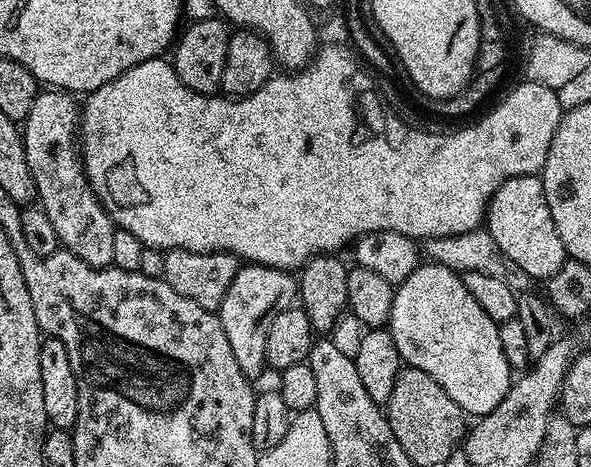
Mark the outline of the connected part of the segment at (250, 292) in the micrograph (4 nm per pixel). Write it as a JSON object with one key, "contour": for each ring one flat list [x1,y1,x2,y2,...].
{"contour":[[262,263,238,266,235,281,231,281,223,297,219,314,223,333,227,333,227,342,231,344,231,353,235,353,235,362,245,375,256,377,261,370,266,370,267,329,280,311,294,306,298,295,298,280,288,271,264,267]]}

